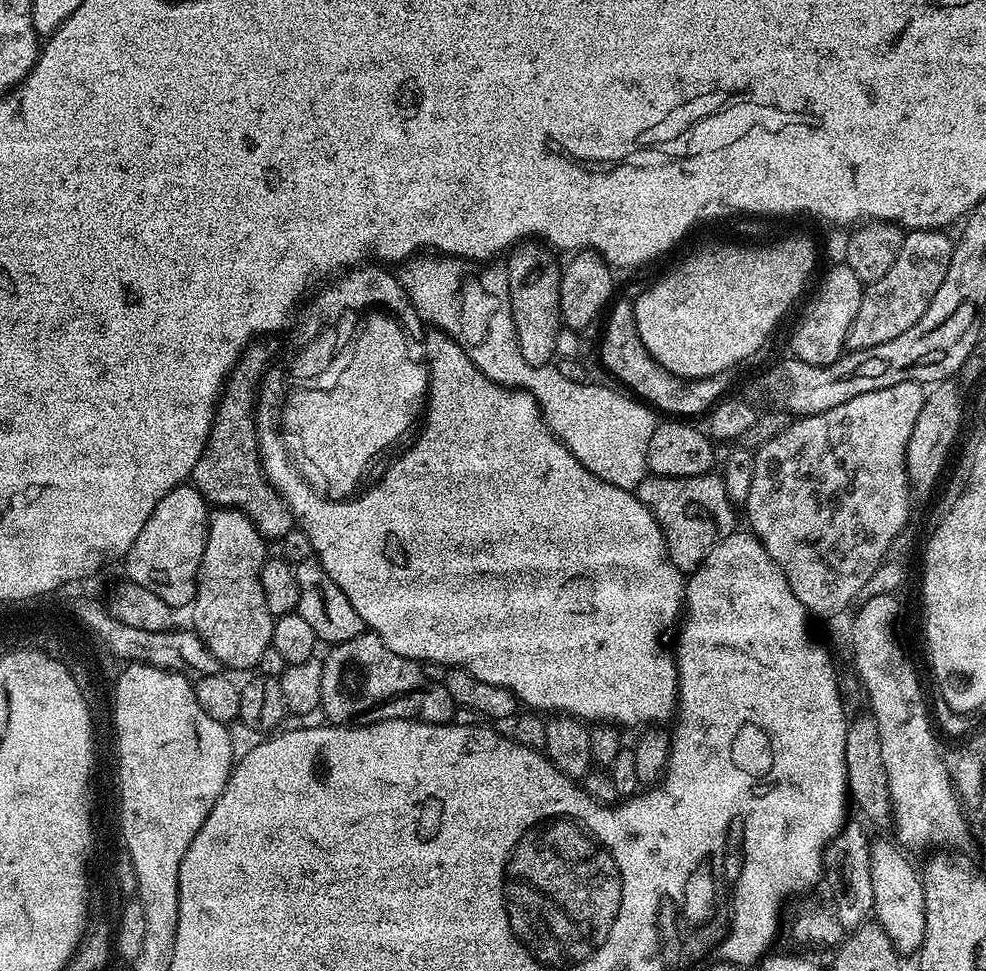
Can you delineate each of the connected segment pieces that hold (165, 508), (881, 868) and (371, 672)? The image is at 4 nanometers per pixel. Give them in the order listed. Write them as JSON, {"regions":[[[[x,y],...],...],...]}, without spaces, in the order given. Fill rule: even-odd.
{"regions":[[[[191,483],[179,484],[146,518],[134,546],[125,554],[125,577],[131,583],[158,594],[175,610],[184,604],[191,605],[196,599],[196,575],[200,569],[200,559],[208,537],[209,505],[198,494]]],[[[876,839],[871,843],[871,881],[875,900],[875,921],[899,951],[915,953],[925,936],[924,885],[919,873],[910,866],[906,855],[893,841]]],[[[363,631],[352,640],[331,645],[322,656],[322,694],[320,707],[332,722],[348,722],[351,716],[366,714],[371,708],[388,699],[393,693],[419,688],[421,665],[405,656],[394,654],[370,631]]]]}

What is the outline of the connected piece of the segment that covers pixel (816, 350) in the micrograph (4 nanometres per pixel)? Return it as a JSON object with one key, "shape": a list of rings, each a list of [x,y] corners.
{"shape":[[[837,262],[820,280],[812,301],[804,308],[796,329],[792,332],[792,352],[795,359],[807,364],[832,364],[845,351],[848,331],[858,314],[858,306],[864,297],[865,285],[850,270],[850,266]]]}

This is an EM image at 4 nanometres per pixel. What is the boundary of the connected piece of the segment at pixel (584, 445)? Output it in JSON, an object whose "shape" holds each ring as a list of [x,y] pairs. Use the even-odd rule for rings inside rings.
{"shape":[[[514,350],[510,362],[486,360],[478,370],[480,375],[505,389],[522,388],[529,392],[539,402],[544,422],[553,437],[584,469],[616,488],[635,490],[642,483],[648,472],[646,450],[650,446],[650,434],[654,434],[658,423],[657,413],[649,405],[629,398],[623,391],[615,392],[593,382],[568,380],[556,366],[530,366],[522,356],[516,356]]]}

